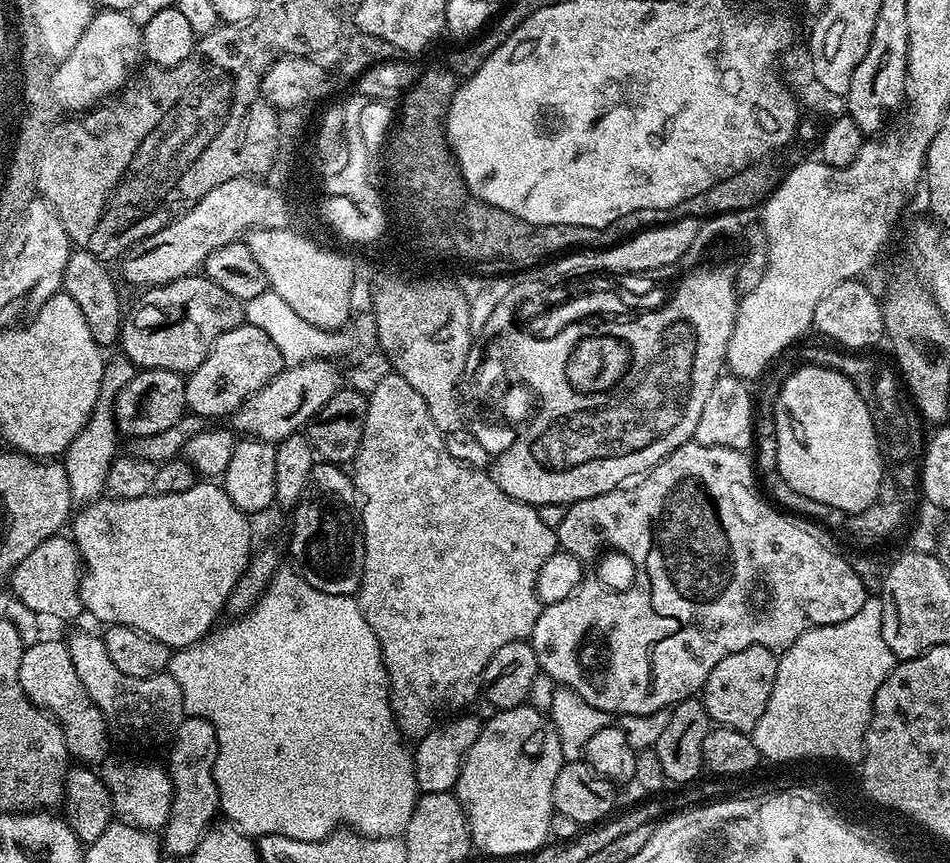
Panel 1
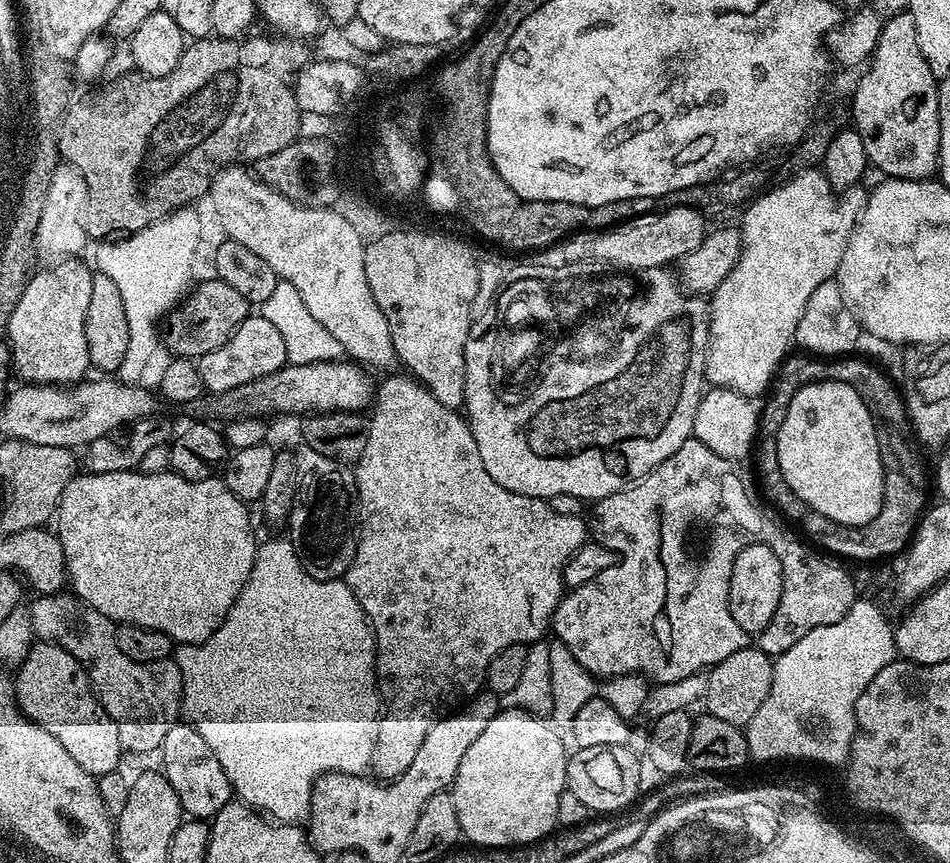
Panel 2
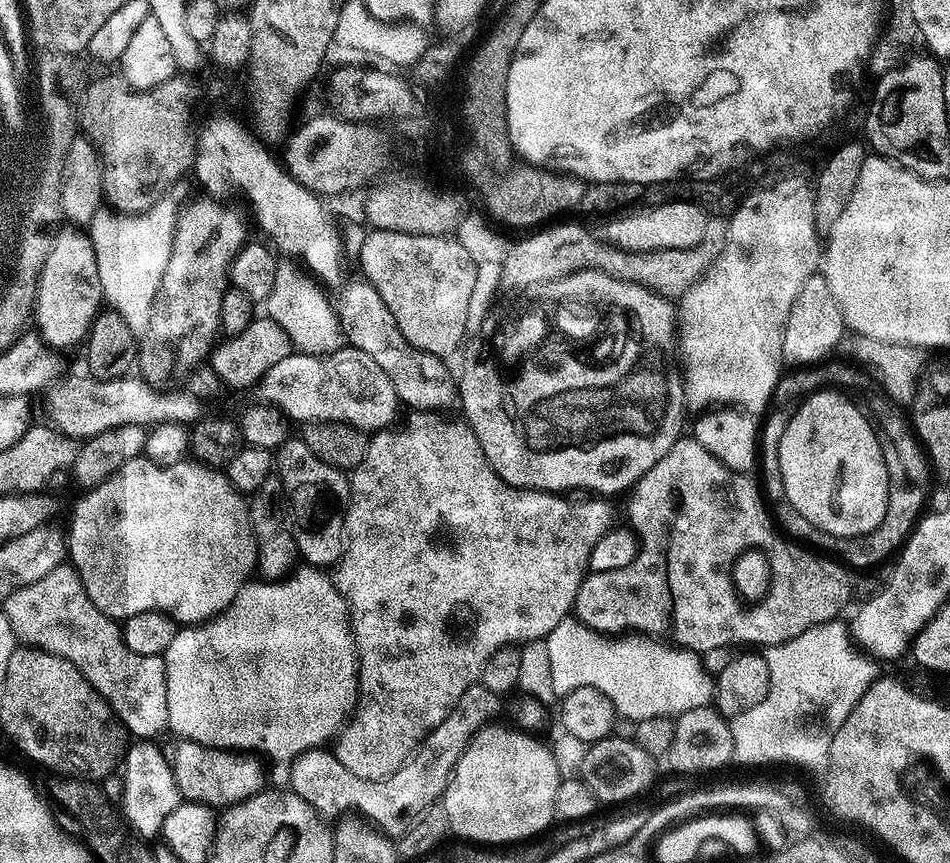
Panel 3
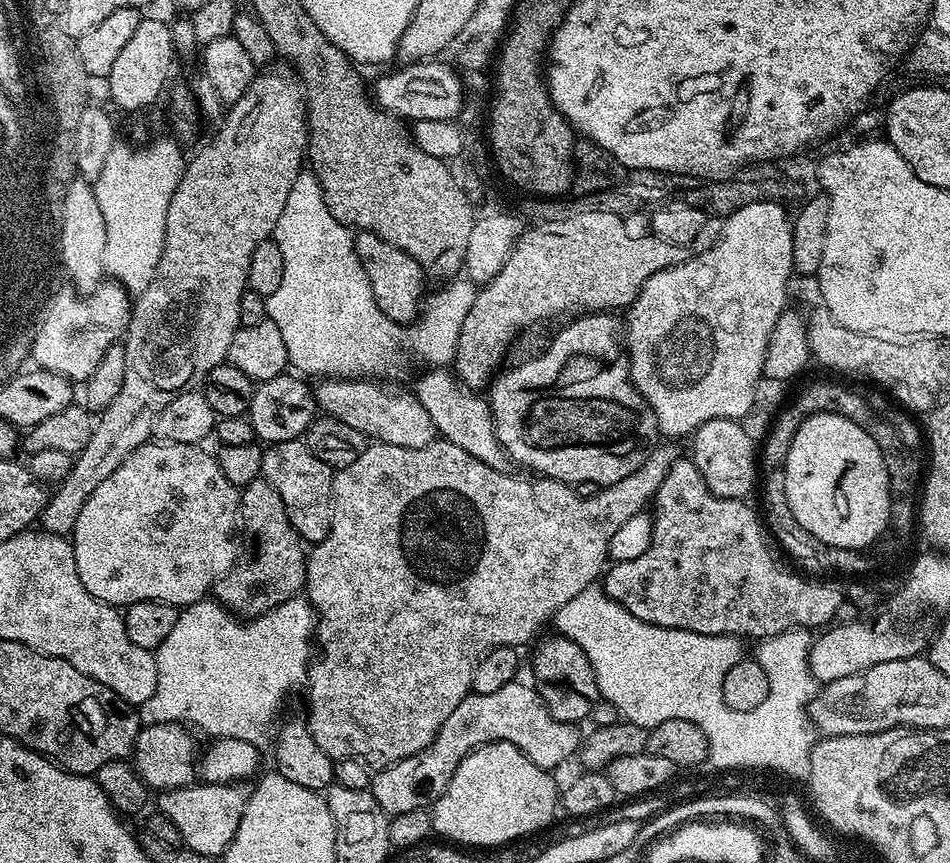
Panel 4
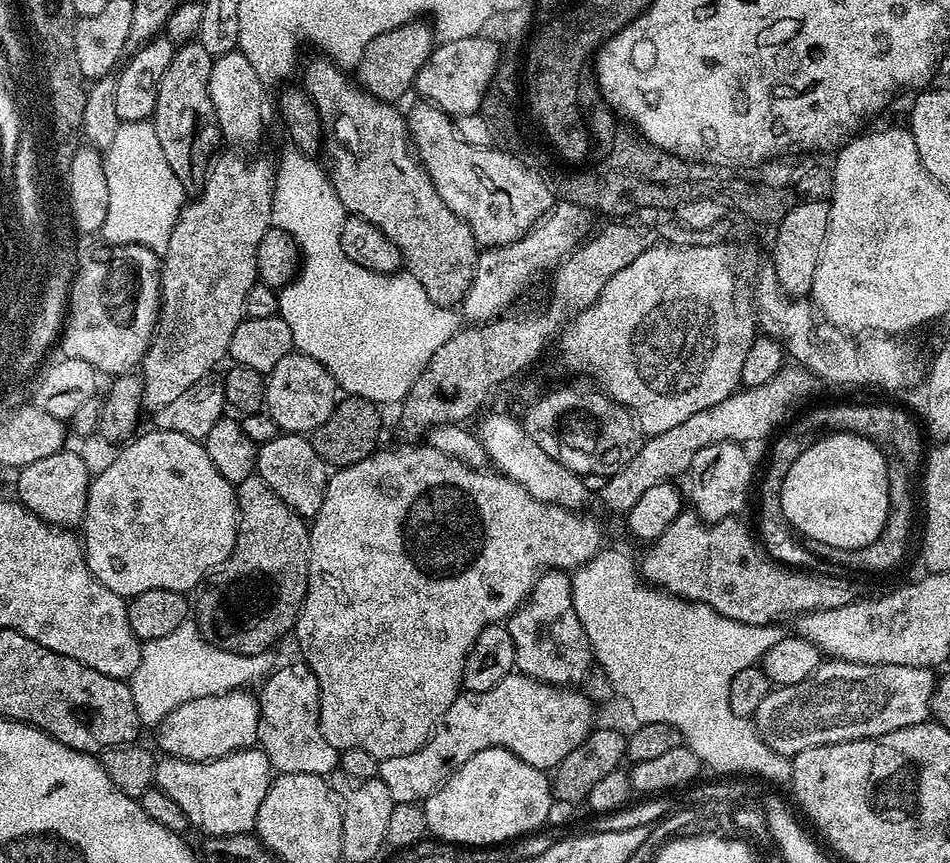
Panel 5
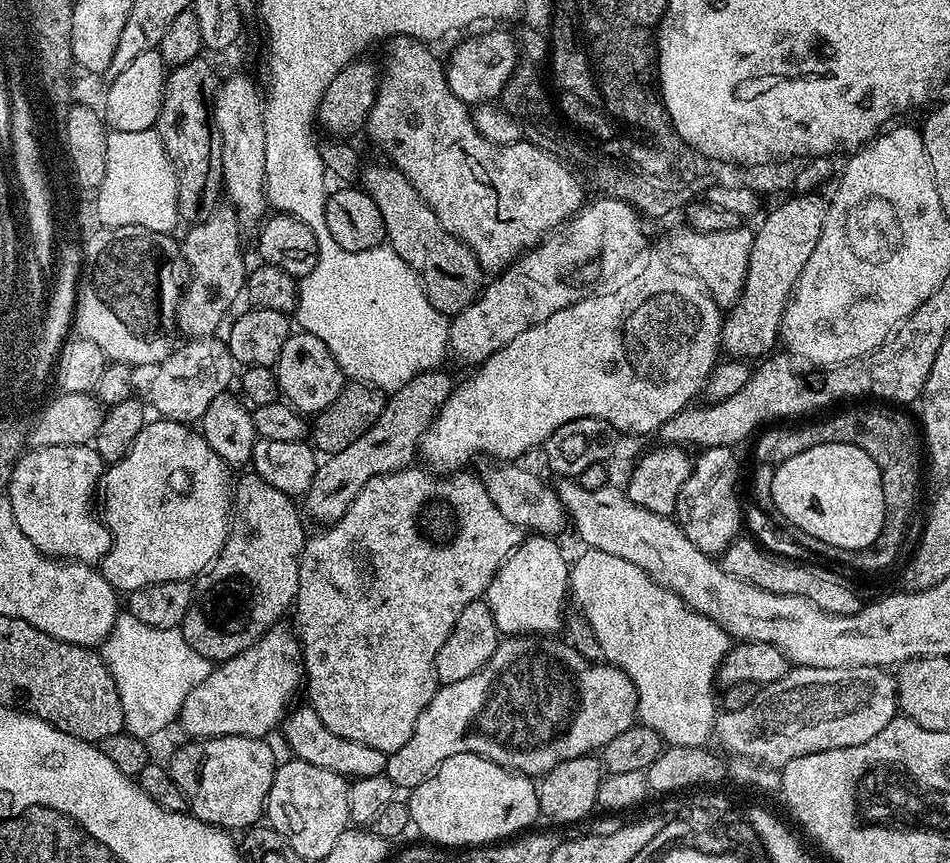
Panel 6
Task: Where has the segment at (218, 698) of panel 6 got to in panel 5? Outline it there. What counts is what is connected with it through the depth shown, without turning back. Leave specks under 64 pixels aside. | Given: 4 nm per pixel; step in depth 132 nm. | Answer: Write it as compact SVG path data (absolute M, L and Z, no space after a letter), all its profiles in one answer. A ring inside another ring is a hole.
M248 690L223 692L220 696L194 698L166 714L166 718L155 729L156 744L164 756L177 756L179 760L206 762L229 756L231 752L241 752L243 748L251 748L257 743L258 722L260 721L260 701Z

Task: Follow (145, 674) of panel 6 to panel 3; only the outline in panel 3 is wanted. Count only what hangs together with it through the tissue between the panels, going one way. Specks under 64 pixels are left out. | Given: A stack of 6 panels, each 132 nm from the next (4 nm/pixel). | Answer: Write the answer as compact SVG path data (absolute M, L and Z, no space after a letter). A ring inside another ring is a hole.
M304 566L299 569L299 572L300 576L292 574L279 582L245 583L240 593L233 598L232 603L223 612L217 613L212 619L205 620L202 624L184 626L176 631L174 642L170 642L170 646L163 655L169 733L173 732L180 740L198 742L202 746L247 750L261 757L269 756L270 759L284 765L291 762L299 752L323 745L324 739L328 735L329 737L333 735L332 723L336 720L336 712L332 709L332 675L336 672L336 663L340 660L340 647L343 646L344 640L346 644L346 612L340 609L340 604L344 600L338 594L331 579L327 575L319 576L316 573L319 571L315 567Z

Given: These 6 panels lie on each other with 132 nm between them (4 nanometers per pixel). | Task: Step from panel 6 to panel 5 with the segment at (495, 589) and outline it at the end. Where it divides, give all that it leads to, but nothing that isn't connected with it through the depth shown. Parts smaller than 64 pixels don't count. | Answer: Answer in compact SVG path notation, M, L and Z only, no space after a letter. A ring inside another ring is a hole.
M548 570L541 574L527 601L521 604L517 612L512 613L506 627L516 647L516 668L525 676L544 684L580 686L594 667L592 647L586 638L586 630L582 622L578 622L578 614L572 605L572 582L567 571Z

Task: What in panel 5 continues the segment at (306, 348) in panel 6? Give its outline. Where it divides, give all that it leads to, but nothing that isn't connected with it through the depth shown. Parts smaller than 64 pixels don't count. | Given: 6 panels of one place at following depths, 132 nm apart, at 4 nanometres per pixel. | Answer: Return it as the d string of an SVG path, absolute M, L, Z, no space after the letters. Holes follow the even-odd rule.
M295 350L290 351L286 354L286 358L282 358L282 362L278 362L278 366L274 366L272 372L267 373L264 386L264 408L268 416L274 418L277 429L281 433L311 434L315 428L322 426L322 422L326 422L326 418L330 418L330 414L335 410L337 403L338 389L335 378L318 361L306 354Z

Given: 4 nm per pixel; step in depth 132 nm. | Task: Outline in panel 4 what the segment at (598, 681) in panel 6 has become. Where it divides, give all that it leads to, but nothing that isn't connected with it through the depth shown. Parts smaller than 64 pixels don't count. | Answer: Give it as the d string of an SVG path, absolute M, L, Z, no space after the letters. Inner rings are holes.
M513 682L494 690L494 694L469 694L454 706L450 718L442 722L438 734L418 754L402 758L375 773L370 791L378 806L389 817L406 814L406 810L428 808L435 804L458 766L473 750L484 744L512 744L530 762L539 768L556 770L559 764L579 753L582 743L581 729L554 718L552 711L544 705L539 691L531 683Z

